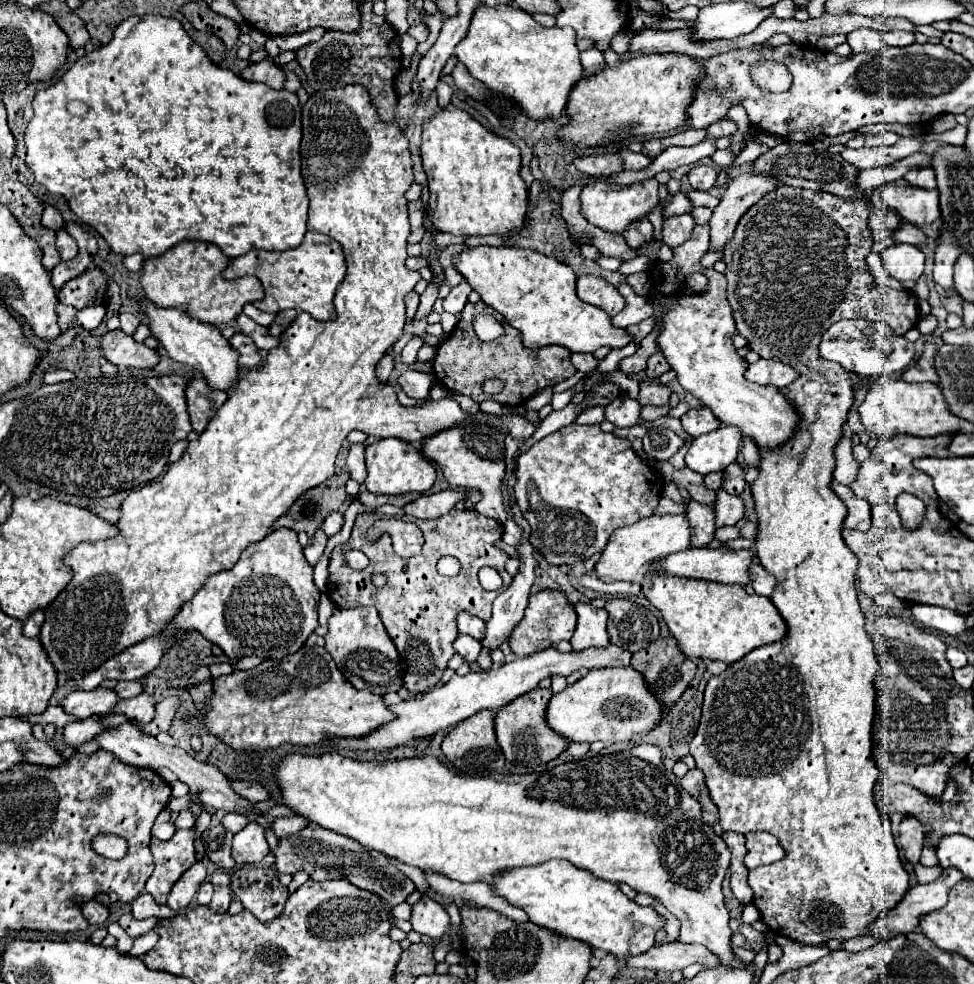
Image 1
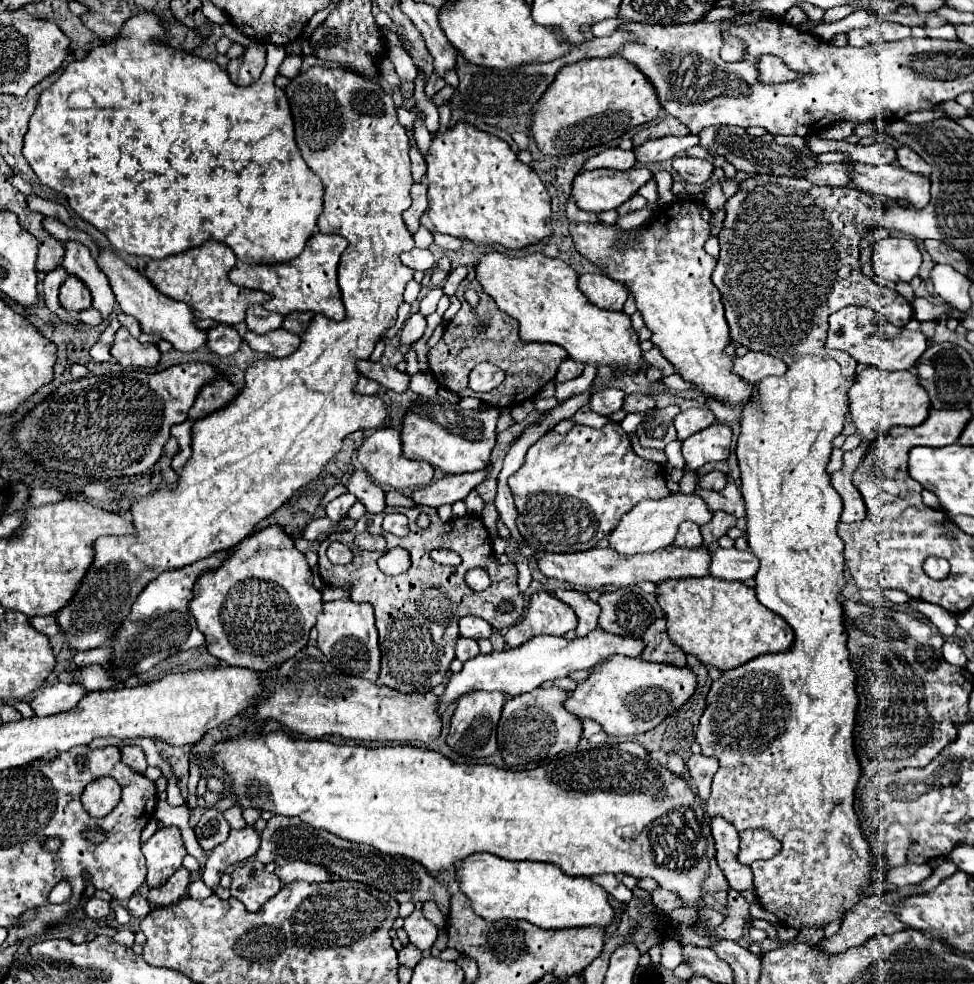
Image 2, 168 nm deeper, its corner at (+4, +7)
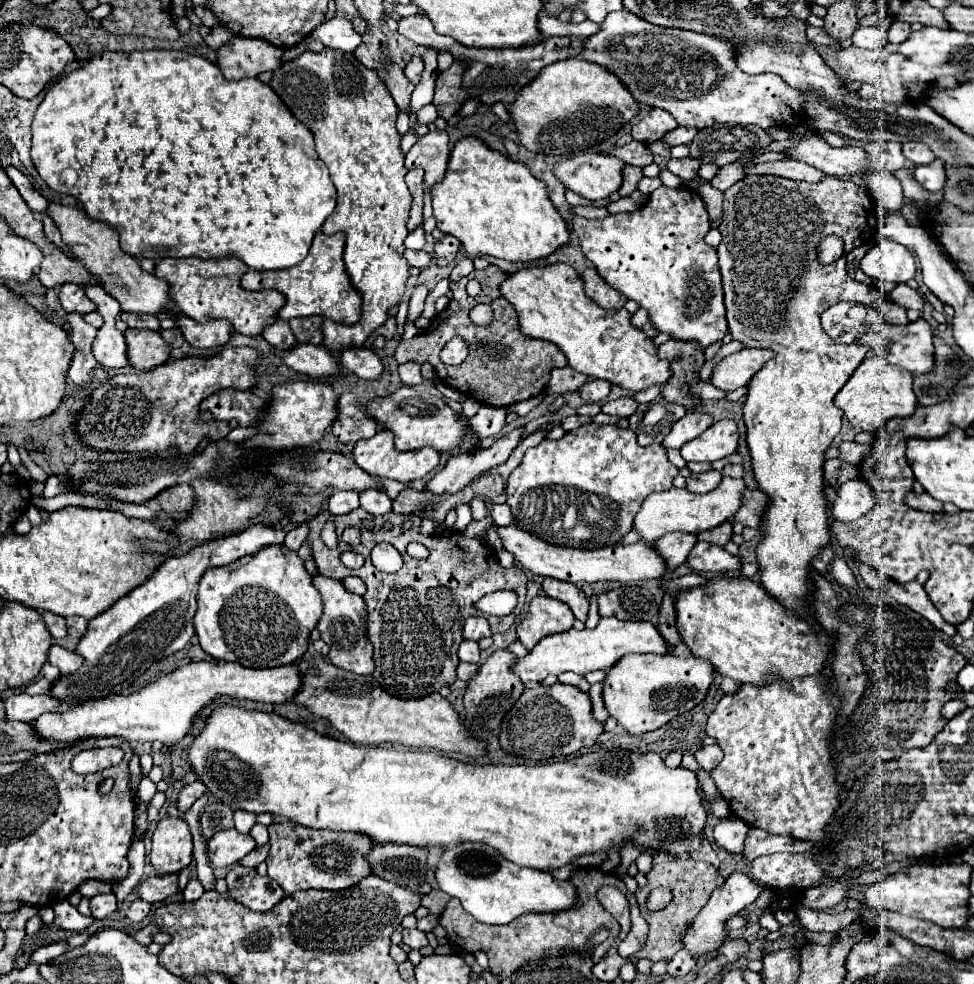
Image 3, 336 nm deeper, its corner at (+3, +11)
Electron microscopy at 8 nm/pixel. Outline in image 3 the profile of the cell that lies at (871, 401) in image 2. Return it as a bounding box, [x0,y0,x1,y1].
[833,355,917,433]

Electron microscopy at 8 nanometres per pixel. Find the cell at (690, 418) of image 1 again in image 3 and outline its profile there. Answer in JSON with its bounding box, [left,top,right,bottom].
[663,413,713,449]

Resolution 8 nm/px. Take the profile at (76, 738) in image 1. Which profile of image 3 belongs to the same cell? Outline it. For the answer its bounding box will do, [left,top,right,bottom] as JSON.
[33,663,301,745]

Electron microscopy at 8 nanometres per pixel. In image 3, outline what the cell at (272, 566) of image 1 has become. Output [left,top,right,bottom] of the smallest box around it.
[193,545,323,667]

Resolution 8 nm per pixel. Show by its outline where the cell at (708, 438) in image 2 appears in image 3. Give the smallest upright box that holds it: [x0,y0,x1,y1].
[681,419,739,461]

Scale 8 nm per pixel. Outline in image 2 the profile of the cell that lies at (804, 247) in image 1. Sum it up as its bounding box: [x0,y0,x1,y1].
[696,175,912,931]

